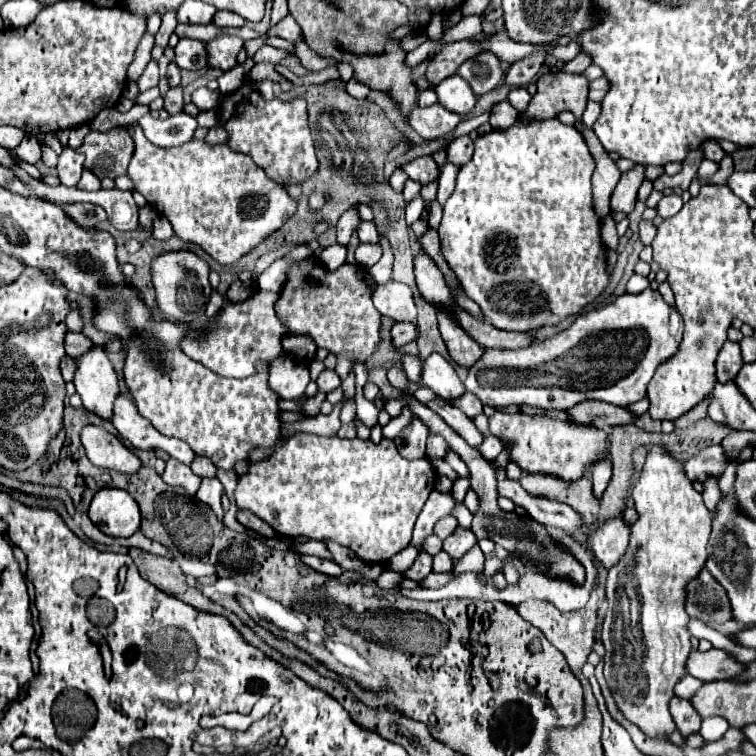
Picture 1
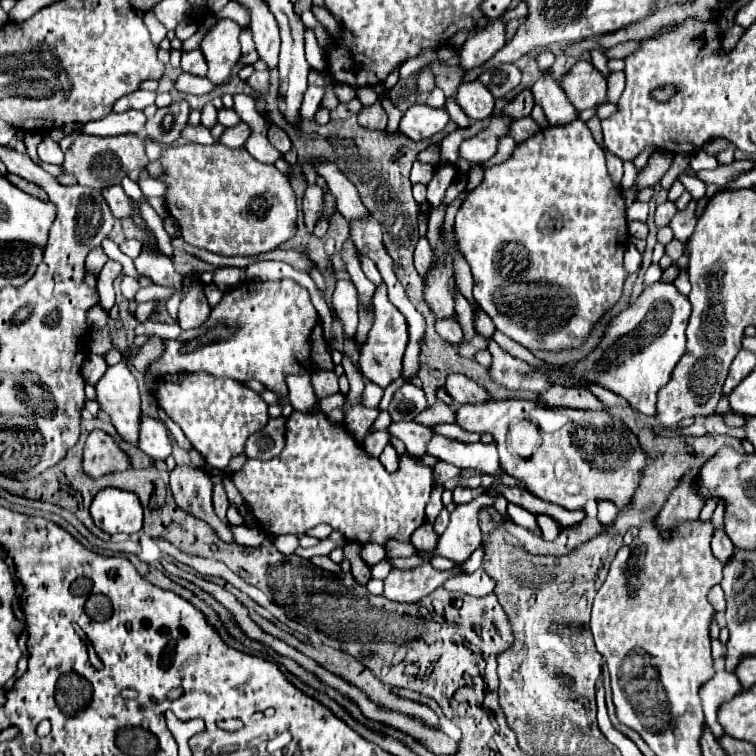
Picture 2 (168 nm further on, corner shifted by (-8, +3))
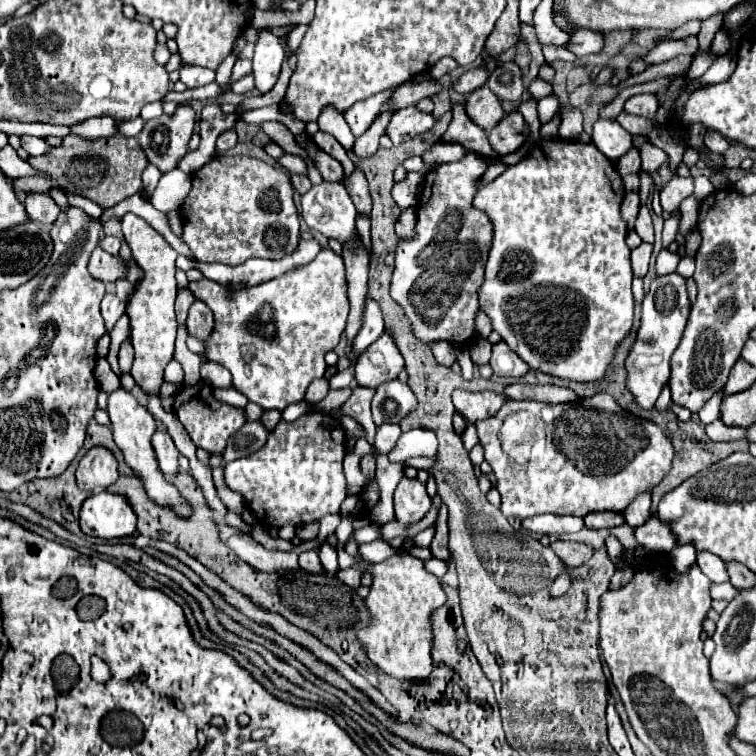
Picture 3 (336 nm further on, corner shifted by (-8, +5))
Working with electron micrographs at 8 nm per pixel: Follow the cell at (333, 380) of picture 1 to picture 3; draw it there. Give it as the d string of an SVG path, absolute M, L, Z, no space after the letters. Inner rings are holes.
M320 378L320 380L314 380L314 382L308 386L304 398L306 398L308 404L318 404L318 402L328 394L328 390L330 390L328 380L326 380L326 378Z

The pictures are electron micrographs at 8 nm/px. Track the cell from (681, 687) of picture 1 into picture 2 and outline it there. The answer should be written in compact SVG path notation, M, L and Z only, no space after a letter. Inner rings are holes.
M718 670L716 676L706 682L700 690L700 698L702 698L702 704L704 704L704 714L706 714L706 722L708 722L708 728L712 730L714 738L720 740L724 736L724 728L720 726L718 722L718 708L732 700L736 694L744 692L740 680L736 678L736 674L728 674L726 670Z

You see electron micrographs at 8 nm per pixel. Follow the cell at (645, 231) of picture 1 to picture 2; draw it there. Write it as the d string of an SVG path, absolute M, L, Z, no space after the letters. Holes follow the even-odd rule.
M666 200L664 204L660 204L658 208L656 208L656 226L660 228L660 226L668 226L670 224L670 220L672 220L672 216L678 212L678 208L676 208L676 204L674 202L670 202L670 200Z

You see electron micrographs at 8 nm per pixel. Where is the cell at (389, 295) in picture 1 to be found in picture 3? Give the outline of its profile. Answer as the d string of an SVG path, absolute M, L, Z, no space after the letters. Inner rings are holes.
M322 182L318 186L312 186L304 196L302 196L302 218L308 224L310 230L324 234L326 238L338 240L342 246L356 248L358 242L358 232L356 232L356 208L344 188L344 184L334 184L334 182Z

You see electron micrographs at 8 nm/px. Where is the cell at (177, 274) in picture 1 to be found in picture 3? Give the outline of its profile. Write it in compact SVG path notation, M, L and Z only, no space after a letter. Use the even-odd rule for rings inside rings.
M192 304L190 312L188 312L186 326L188 326L188 334L190 336L194 336L198 340L206 338L210 334L212 326L214 326L212 310L206 304Z

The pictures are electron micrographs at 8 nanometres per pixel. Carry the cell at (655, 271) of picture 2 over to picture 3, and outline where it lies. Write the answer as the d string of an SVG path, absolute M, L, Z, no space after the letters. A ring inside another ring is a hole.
M662 250L662 252L656 256L656 276L676 272L678 262L680 262L678 254L672 254L670 250Z

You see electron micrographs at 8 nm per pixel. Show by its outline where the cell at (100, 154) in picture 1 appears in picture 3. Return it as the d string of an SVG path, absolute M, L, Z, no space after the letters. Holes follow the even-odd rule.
M68 134L58 148L52 148L46 156L30 158L28 162L38 170L48 172L52 180L18 178L14 186L18 186L22 192L48 192L50 188L60 188L86 196L102 208L110 208L142 188L142 170L146 168L148 158L138 144L132 144L132 140L122 136L86 140Z

